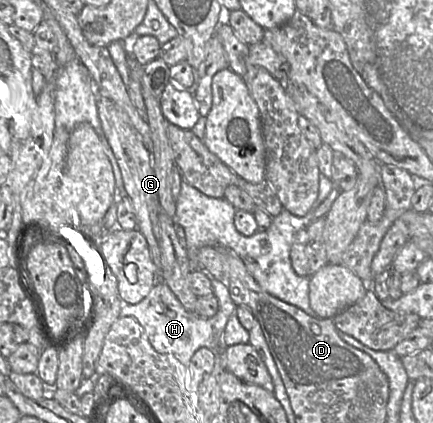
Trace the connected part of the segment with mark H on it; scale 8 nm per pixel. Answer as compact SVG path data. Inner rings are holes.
M211 279L211 294L217 299L218 311L209 318L199 318L185 310L172 290L164 283L156 283L138 303L124 305L120 316L134 317L144 329L150 344L159 353L171 353L183 364L188 365L193 354L200 348L222 349L223 333L238 306L232 301L226 281Z

